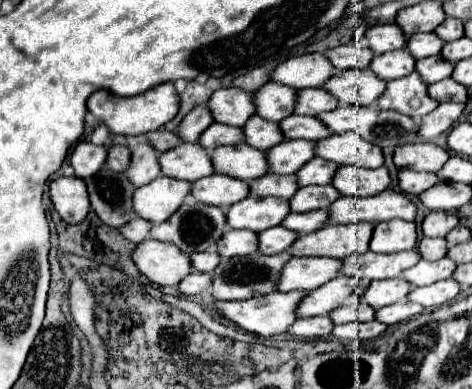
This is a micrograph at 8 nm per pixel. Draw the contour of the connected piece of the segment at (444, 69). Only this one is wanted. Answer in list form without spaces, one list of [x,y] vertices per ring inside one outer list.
[[[430,56],[430,58],[422,58],[416,62],[416,70],[420,74],[420,78],[426,82],[426,84],[434,84],[438,80],[444,80],[452,74],[452,64],[438,58],[438,56]]]

